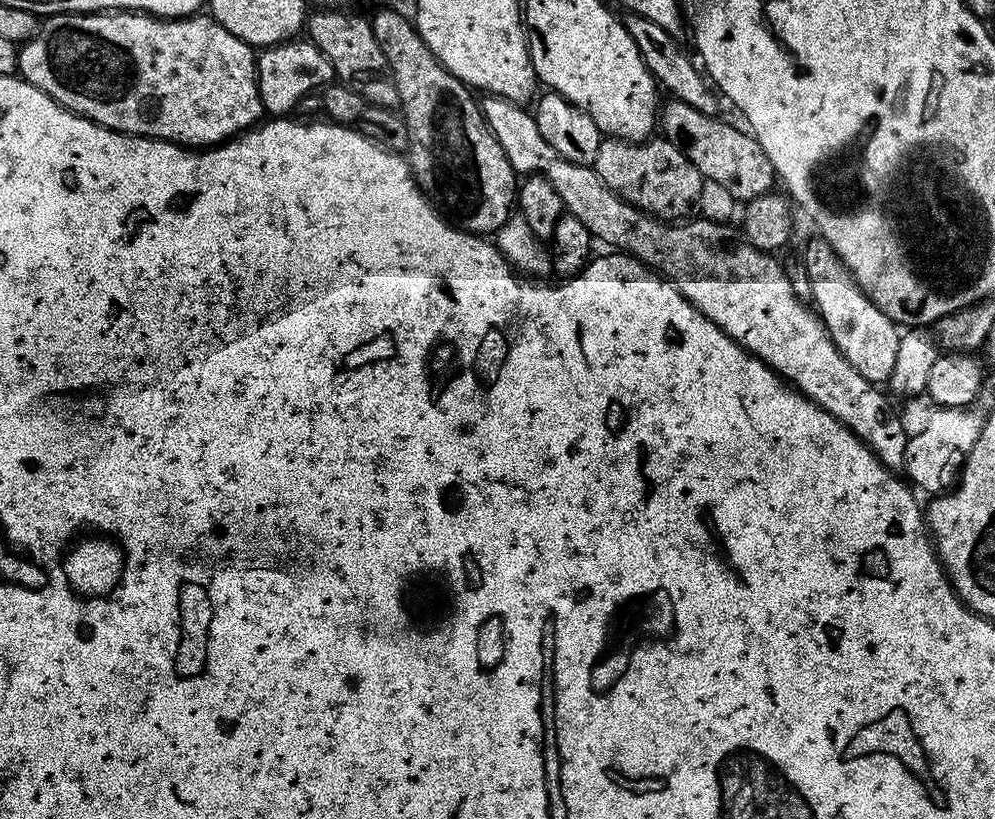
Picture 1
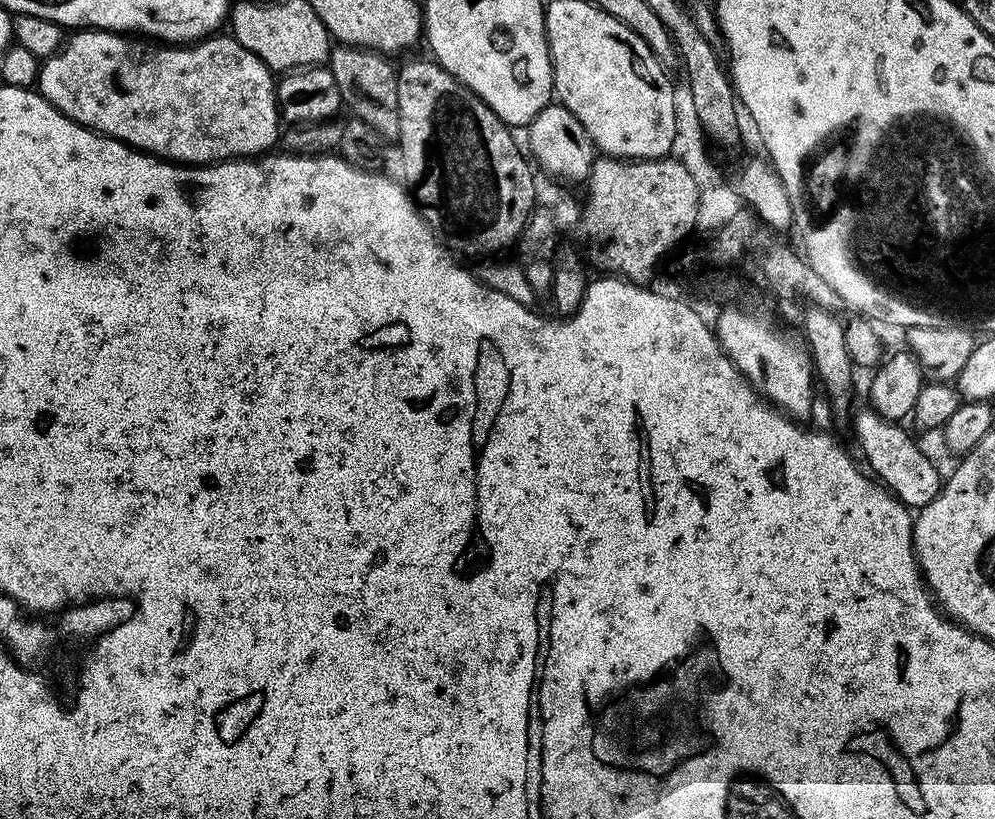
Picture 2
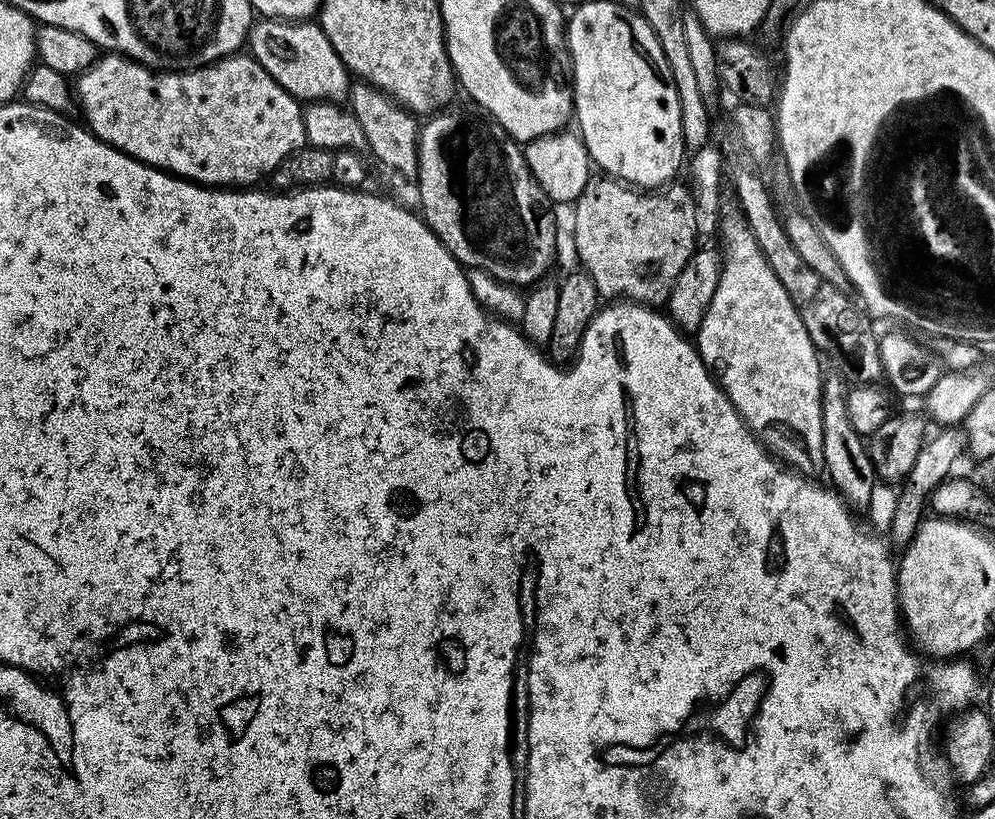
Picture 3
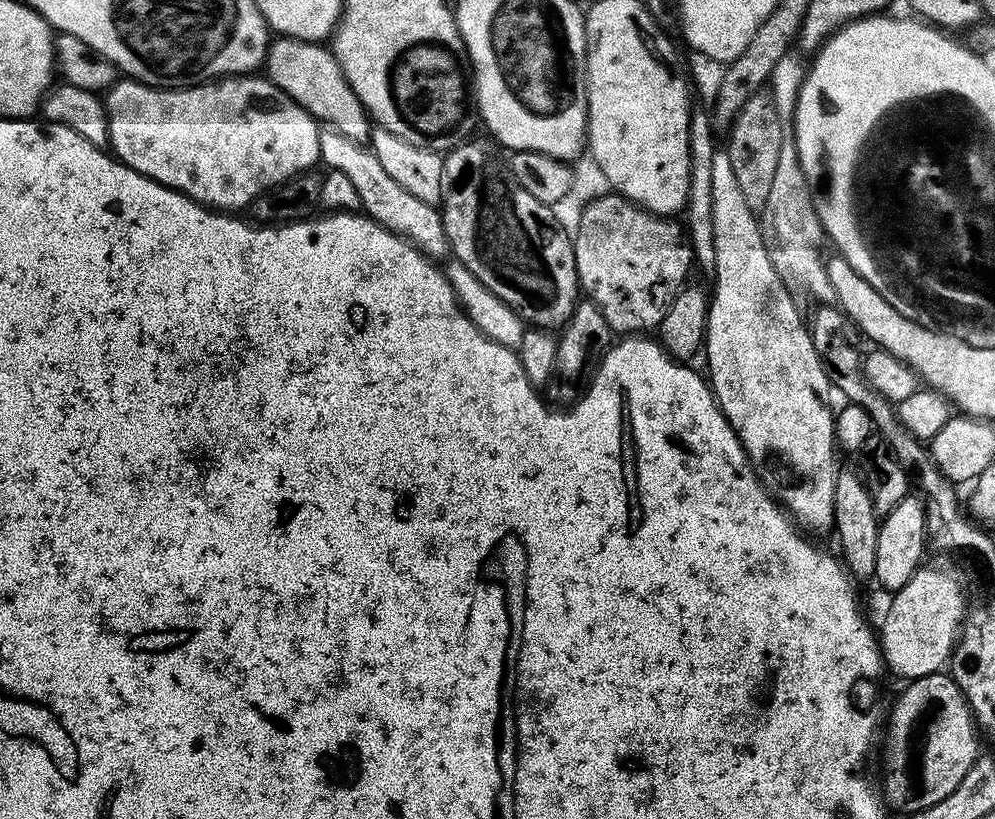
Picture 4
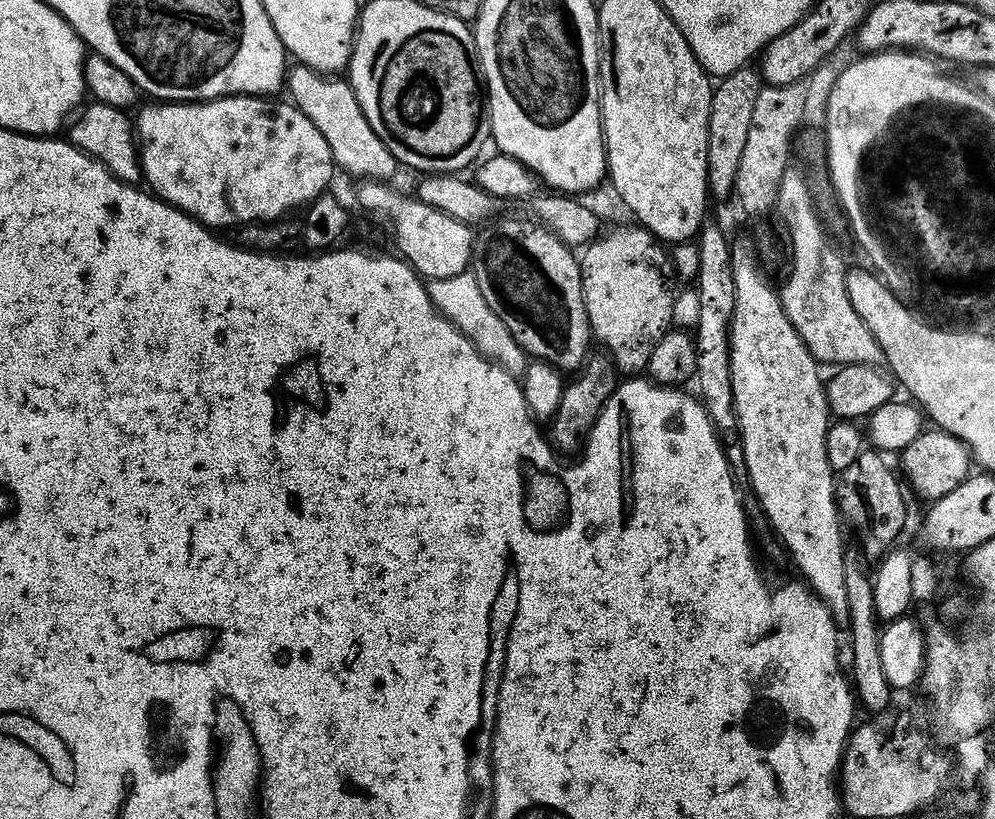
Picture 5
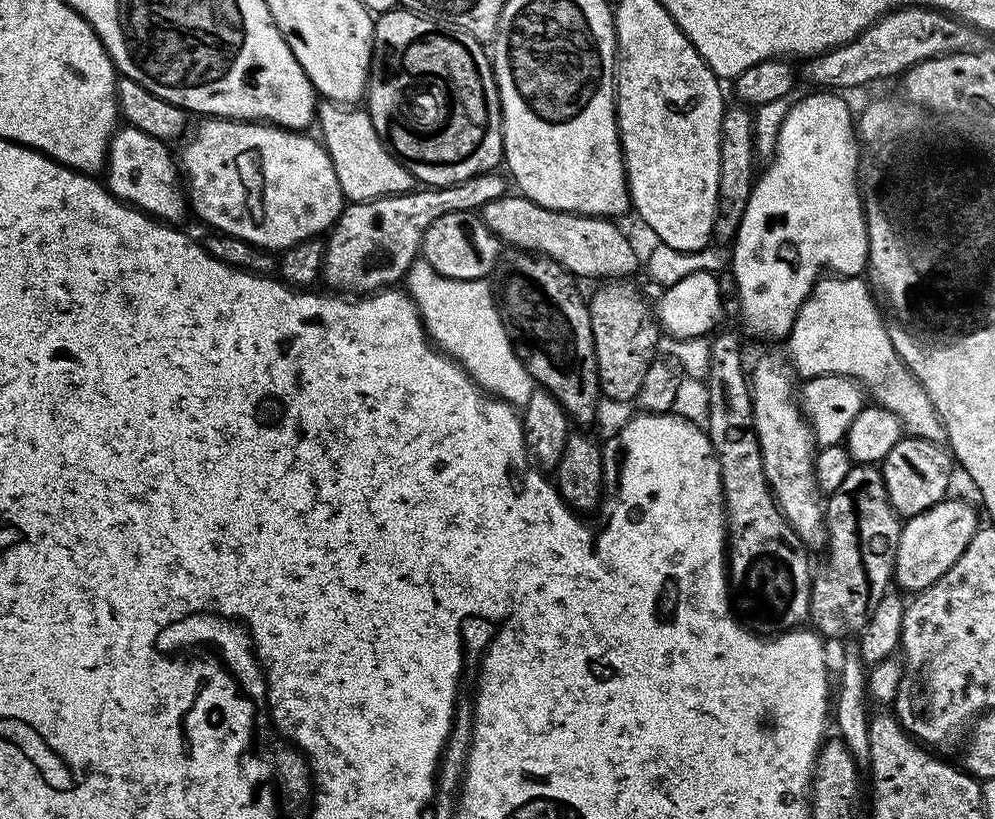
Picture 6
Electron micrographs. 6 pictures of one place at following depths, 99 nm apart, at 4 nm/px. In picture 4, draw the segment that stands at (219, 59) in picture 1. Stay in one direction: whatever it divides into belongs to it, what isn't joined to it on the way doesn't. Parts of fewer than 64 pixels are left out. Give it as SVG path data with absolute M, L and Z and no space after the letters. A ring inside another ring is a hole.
M260 74L226 76L206 84L199 84L193 88L152 88L148 84L140 83L138 80L120 78L111 88L107 89L103 101L104 109L108 115L108 143L111 155L119 160L121 164L130 166L138 174L142 174L162 186L172 188L175 192L180 192L183 196L188 196L192 200L197 200L205 208L229 214L240 210L236 208L247 209L255 200L261 199L267 193L264 192L267 188L279 189L280 185L290 178L294 178L303 172L313 171L321 163L320 151L318 150L318 142L322 131L321 125L302 106L298 106L298 102L291 100L283 90L278 86L274 86L271 80Z

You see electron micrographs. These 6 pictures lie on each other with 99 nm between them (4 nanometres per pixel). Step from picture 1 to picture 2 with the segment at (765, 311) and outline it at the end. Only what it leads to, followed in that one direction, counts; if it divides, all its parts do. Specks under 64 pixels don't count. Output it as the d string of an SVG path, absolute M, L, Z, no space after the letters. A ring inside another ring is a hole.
M863 406L852 420L852 432L856 435L856 444L864 455L863 463L869 464L871 475L883 487L887 488L905 508L919 510L934 499L942 487L942 475L936 464L928 456L920 453L918 445L912 441L910 433L903 423L882 418L870 406Z

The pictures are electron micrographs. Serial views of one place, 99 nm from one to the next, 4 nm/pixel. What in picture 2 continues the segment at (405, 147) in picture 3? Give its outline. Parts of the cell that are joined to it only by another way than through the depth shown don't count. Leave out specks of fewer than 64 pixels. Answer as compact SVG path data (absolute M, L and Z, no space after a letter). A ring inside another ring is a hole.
M351 46L333 47L328 57L327 67L332 69L338 82L338 90L342 94L345 105L355 119L369 124L381 137L399 137L400 106L398 104L398 72L387 55L373 52L370 48L354 48Z

